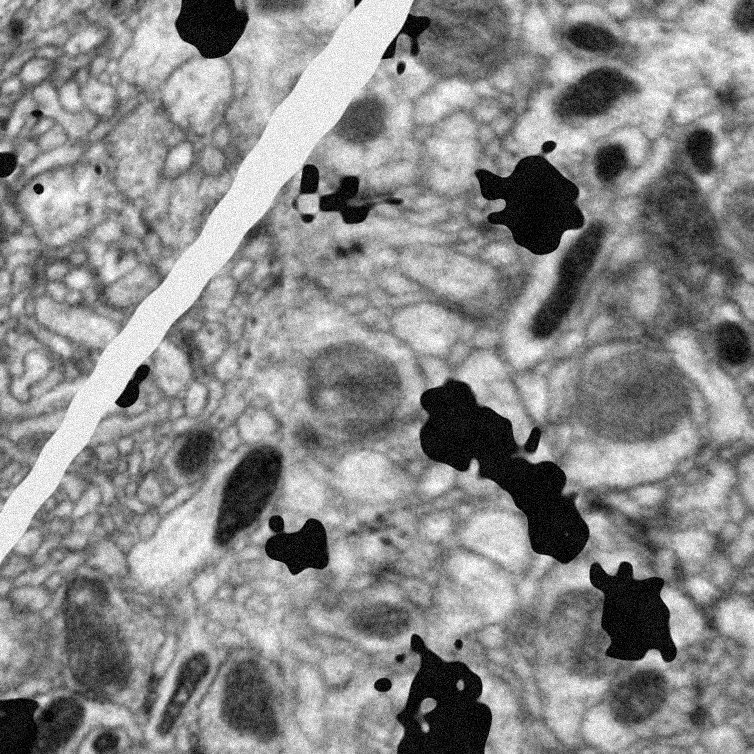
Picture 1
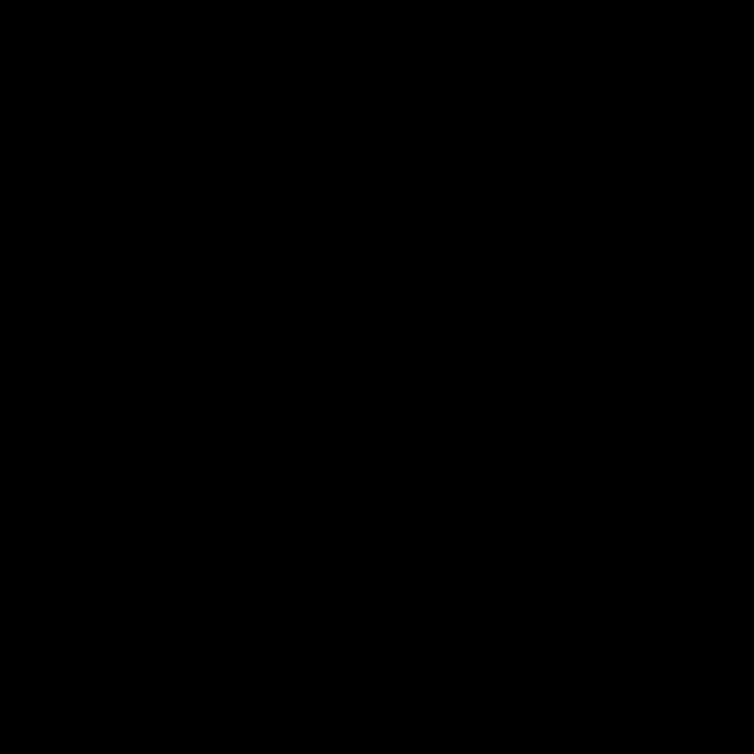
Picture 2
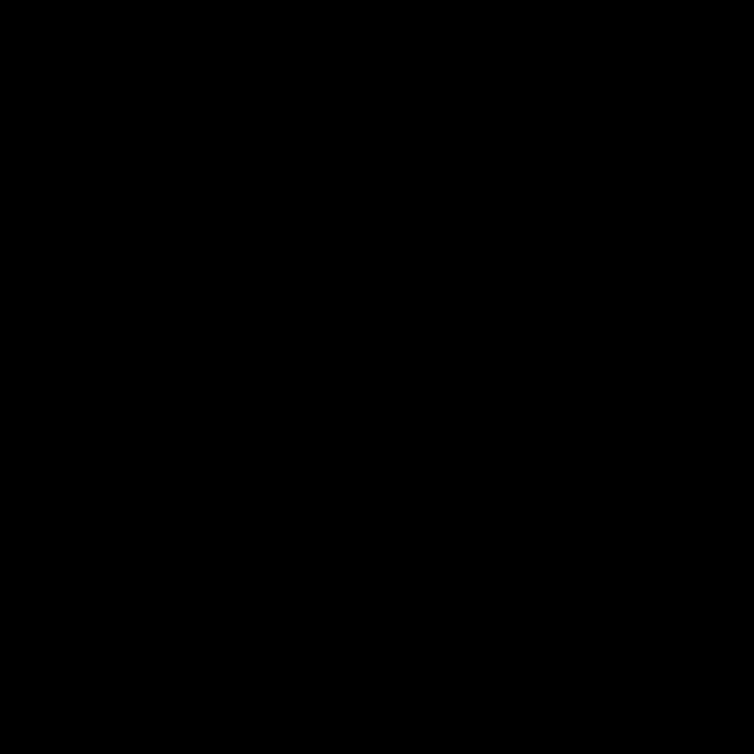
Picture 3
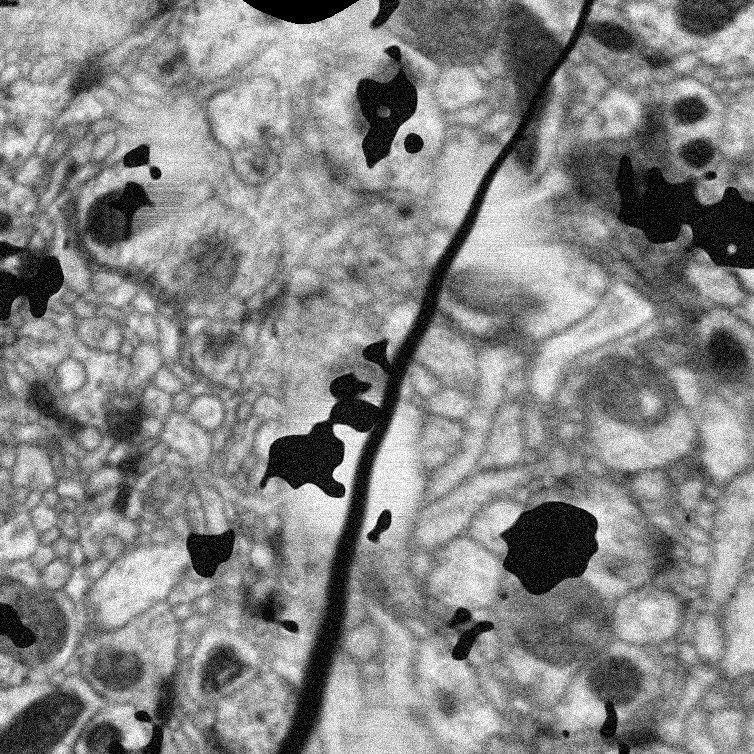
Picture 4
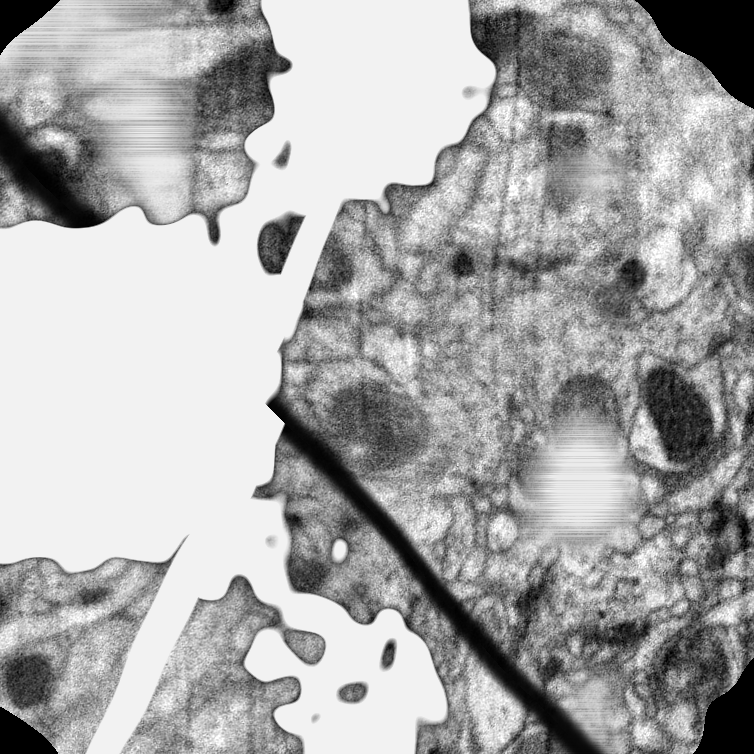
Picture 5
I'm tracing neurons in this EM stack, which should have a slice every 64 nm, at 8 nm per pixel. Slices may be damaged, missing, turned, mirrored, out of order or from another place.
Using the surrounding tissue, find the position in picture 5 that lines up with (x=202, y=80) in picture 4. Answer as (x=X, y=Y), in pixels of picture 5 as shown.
(x=722, y=273)

